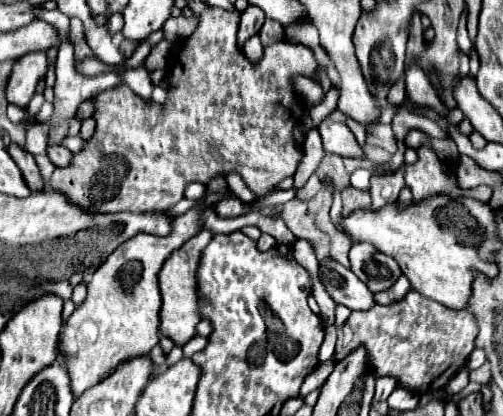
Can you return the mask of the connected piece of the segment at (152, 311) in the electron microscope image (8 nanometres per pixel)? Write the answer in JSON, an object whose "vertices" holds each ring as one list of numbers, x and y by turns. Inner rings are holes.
{"vertices":[[191,210,183,216,177,216,177,224,173,224,173,232,165,238,139,232,133,238,129,238,125,244,121,244,109,258,95,270,91,282,87,284,87,298,73,310,69,320,65,322,61,336,59,336,59,356,63,356,65,368,71,378,71,392,75,398,79,398,87,388,97,386,103,382,123,360,149,354,151,348,159,342,159,308,161,308,161,294,157,288,157,272,161,270,161,264,173,252,179,248,185,240,197,234,201,228,201,216,197,210]]}

